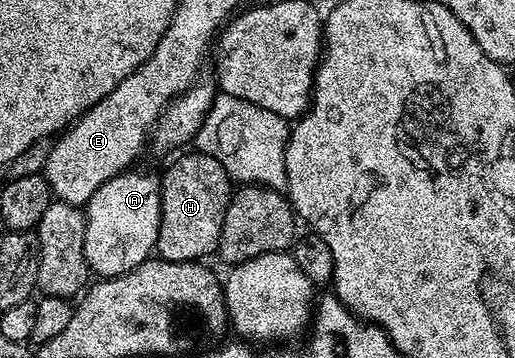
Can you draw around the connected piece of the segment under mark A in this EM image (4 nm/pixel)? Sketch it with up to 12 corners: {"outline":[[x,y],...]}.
{"outline":[[128,170],[85,205],[85,262],[124,276],[152,259],[160,177]]}

